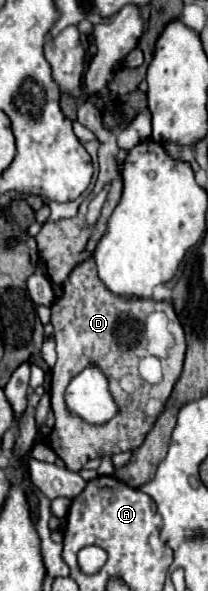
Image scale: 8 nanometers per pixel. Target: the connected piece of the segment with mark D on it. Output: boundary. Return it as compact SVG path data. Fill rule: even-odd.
M88 258L70 272L68 280L64 282L64 296L52 304L52 326L54 326L58 362L52 370L52 386L50 386L52 412L56 416L56 424L48 440L50 448L64 460L66 468L74 472L78 472L88 460L96 456L102 454L114 456L118 452L136 450L144 442L146 434L154 424L154 420L144 412L144 404L150 398L166 402L172 392L172 386L182 374L186 336L174 312L174 306L170 302L158 302L154 298L128 298L108 292L108 288L104 288L104 282L96 276L94 258ZM156 310L162 310L170 318L170 332L174 334L174 346L170 346L168 358L162 360L164 378L158 384L146 384L138 374L138 364L148 354L142 342L142 332L146 318ZM90 362L96 362L104 370L106 378L110 380L112 394L116 396L120 406L118 418L112 418L112 422L104 422L98 426L84 424L84 420L80 420L80 416L72 416L72 412L68 412L68 406L64 404L64 394L66 386L70 384L70 374L78 374Z

